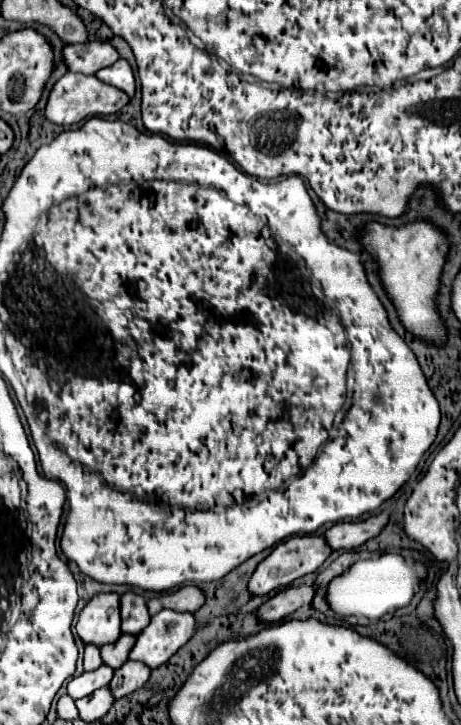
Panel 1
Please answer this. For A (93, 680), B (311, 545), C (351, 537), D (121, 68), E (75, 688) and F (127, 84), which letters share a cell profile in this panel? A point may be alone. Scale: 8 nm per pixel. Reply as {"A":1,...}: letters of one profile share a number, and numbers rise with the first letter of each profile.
{"A":1,"B":2,"C":3,"D":4,"E":1,"F":4}

